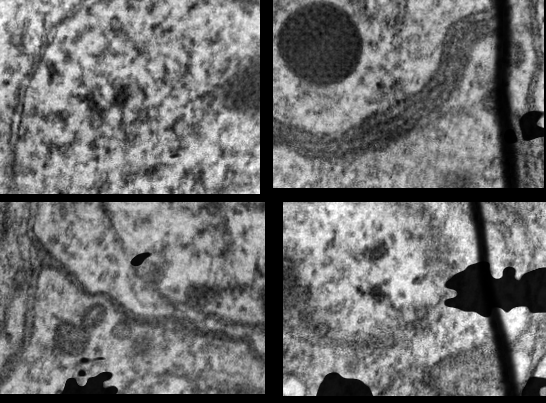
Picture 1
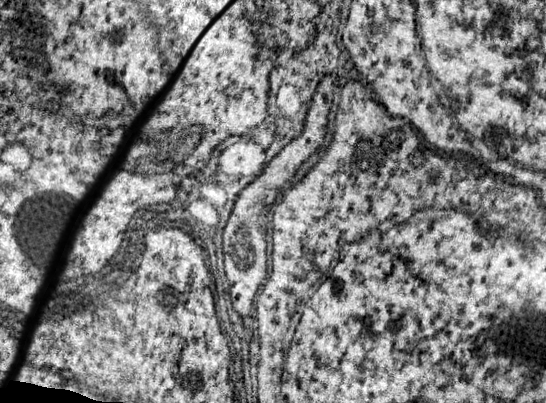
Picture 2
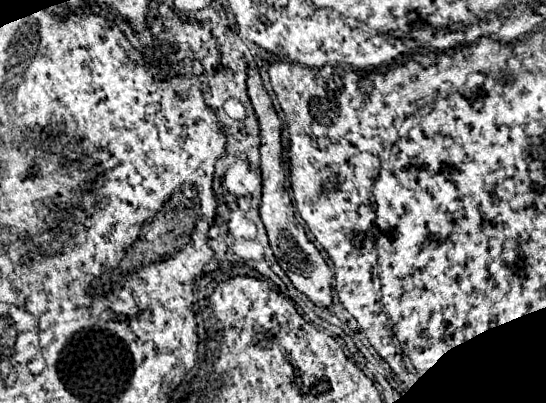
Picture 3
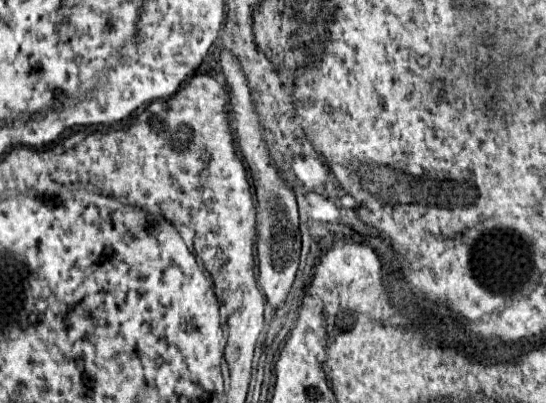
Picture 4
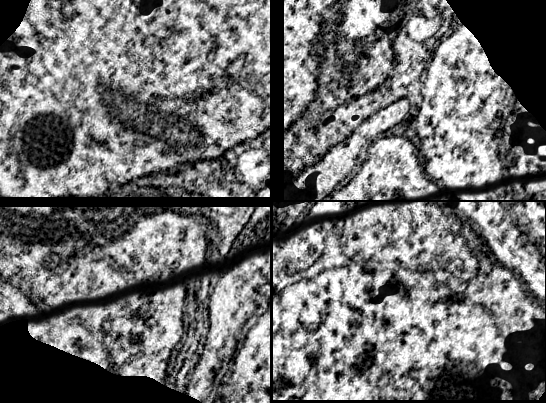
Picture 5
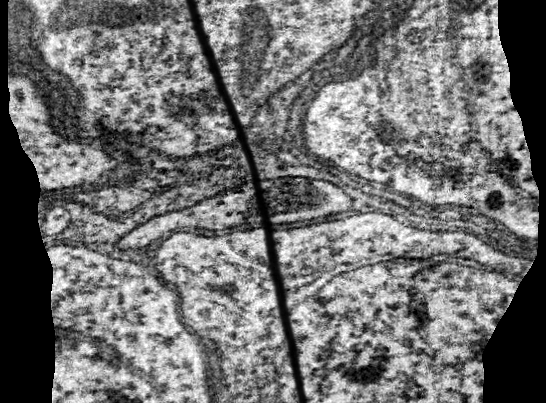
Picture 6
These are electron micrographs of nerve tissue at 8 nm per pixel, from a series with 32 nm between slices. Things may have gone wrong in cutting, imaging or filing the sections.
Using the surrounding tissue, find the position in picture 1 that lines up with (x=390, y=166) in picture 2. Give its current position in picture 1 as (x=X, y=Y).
(x=95, y=343)

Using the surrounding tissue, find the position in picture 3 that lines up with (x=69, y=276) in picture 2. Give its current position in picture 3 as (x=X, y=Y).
(x=180, y=387)

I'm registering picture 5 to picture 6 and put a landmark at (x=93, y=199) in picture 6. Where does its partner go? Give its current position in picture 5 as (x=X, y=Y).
(x=385, y=50)

